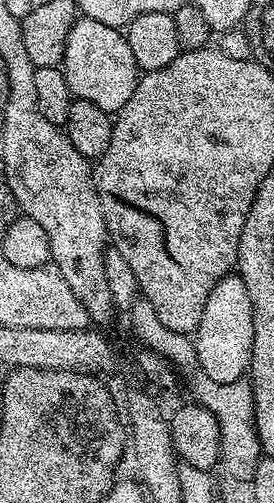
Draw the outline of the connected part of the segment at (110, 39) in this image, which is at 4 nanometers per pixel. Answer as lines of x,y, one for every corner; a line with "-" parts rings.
86,18
76,19
73,30
69,30
61,67
74,99
93,102
93,106
101,106
101,110
112,114
118,114
125,102
133,98
133,90
141,75
126,35
113,26
105,26
105,22

